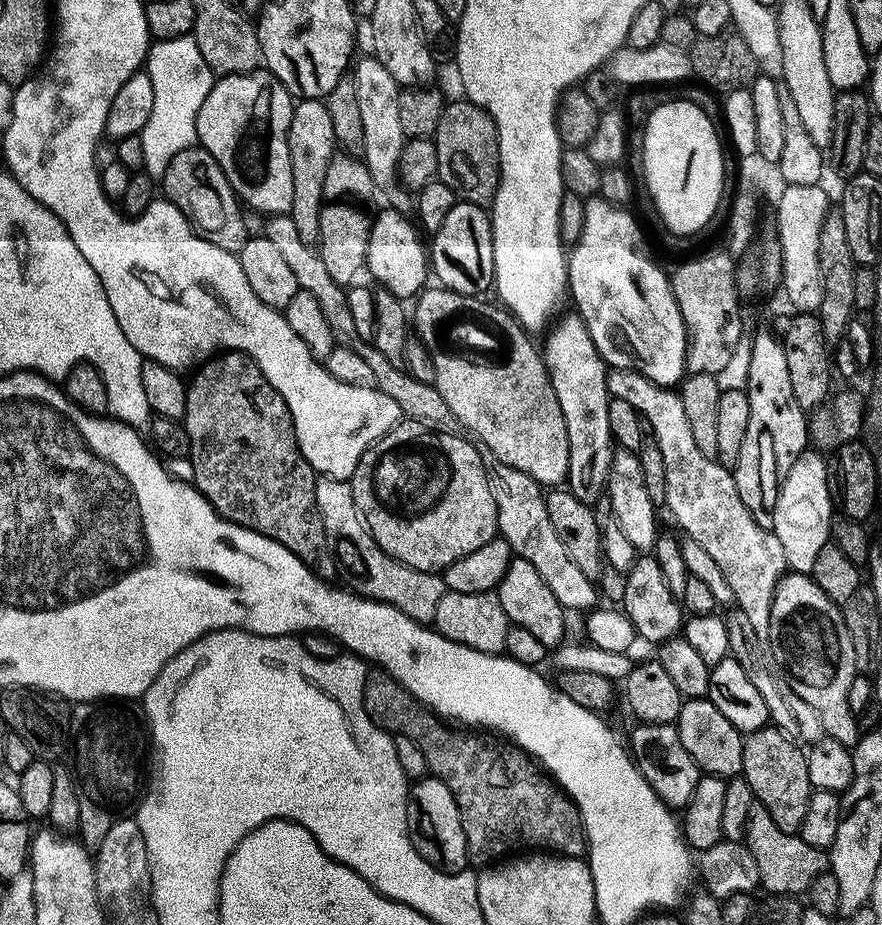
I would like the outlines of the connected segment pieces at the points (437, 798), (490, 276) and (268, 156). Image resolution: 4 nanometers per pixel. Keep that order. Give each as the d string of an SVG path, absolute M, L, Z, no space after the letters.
M435 778L417 780L411 785L408 793L408 834L416 847L416 855L421 856L425 864L431 864L437 872L447 872L456 876L459 872L469 871L468 847L466 846L466 830L462 830L462 814L454 796L442 781Z
M464 201L458 202L450 212L449 217L446 218L445 225L442 229L433 235L431 246L430 246L430 262L432 265L432 270L436 279L437 278L443 283L441 284L447 291L458 293L460 296L470 296L473 298L478 298L480 294L484 294L487 291L490 292L495 287L496 279L496 259L494 258L494 238L493 238L493 228L491 215L483 208L474 206L472 203L466 203Z
M257 70L248 72L244 76L226 76L217 79L210 90L210 98L206 98L206 106L202 106L202 110L198 114L199 147L206 149L222 166L222 170L226 174L230 186L236 191L236 195L240 197L241 201L243 201L249 209L252 207L254 211L261 212L264 218L289 215L294 206L294 166L290 162L290 126L292 125L293 111L294 98L286 90L286 86L282 86L280 79L270 71Z

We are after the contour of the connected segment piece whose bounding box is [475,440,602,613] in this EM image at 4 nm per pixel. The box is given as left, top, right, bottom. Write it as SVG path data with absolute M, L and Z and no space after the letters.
M476 440L475 445L478 458L482 458L488 471L488 481L492 484L492 491L496 493L499 535L510 545L519 559L530 562L530 566L534 566L534 570L542 574L542 582L550 586L550 594L558 598L564 609L569 613L584 611L591 613L593 611L591 608L596 603L601 603L601 593L594 581L586 578L586 574L582 574L582 570L574 566L574 558L566 554L566 546L562 546L562 538L558 538L558 530L554 530L554 522L550 522L548 502L540 485L526 474L506 466L506 462L502 462L498 454L494 454L490 446L486 446L486 442Z

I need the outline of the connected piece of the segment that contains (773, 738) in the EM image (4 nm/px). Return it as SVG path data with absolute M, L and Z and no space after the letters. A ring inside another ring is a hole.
M773 726L751 733L744 741L744 771L742 773L743 779L748 779L748 784L756 795L753 796L755 803L762 805L772 815L774 822L778 822L778 830L786 830L793 834L799 833L800 827L803 826L803 820L806 818L814 793L808 777L808 757L803 751L800 753L796 749L796 743L793 737L780 732Z

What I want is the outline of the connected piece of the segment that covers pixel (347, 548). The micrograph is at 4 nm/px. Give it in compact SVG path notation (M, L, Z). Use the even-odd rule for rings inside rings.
M317 479L316 493L318 510L326 526L328 545L332 547L332 556L336 560L336 567L342 580L344 576L343 583L355 595L397 608L414 622L425 626L435 625L438 606L446 591L443 575L435 572L419 572L382 551L365 524L364 517L360 515L349 481Z

